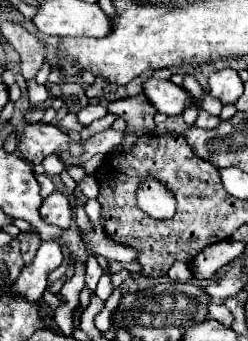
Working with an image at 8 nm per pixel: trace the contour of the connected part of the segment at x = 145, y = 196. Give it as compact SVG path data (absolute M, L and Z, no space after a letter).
M146 177L136 189L138 207L152 219L170 219L176 213L176 199L172 191L154 177Z

